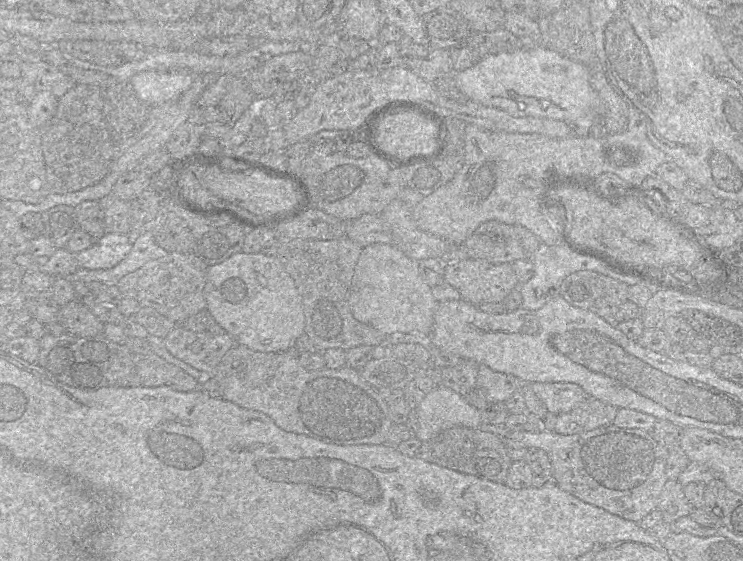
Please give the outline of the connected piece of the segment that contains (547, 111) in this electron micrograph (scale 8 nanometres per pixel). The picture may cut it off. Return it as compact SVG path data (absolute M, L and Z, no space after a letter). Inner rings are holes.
M538 45L533 50L522 50L516 49L513 51L501 52L498 54L493 54L486 56L479 60L472 67L465 69L463 71L454 73L455 81L458 88L467 96L470 101L475 101L482 105L497 108L502 110L514 117L544 117L553 120L564 121L573 128L573 135L579 137L589 137L589 128L595 123L595 116L597 115L598 107L598 95L590 84L590 69L588 66L571 60L568 57L561 55L555 51L552 51L544 46Z

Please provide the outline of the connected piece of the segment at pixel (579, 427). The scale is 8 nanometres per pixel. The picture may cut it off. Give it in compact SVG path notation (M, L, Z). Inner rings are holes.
M588 398L568 413L557 417L554 432L573 435L613 423L618 408L600 400Z

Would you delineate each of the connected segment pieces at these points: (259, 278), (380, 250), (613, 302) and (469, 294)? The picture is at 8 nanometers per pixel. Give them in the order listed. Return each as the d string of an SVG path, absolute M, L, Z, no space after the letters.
M238 252L220 264L209 266L203 289L206 310L236 343L259 352L285 352L294 349L295 340L305 331L301 296L294 280L278 257Z
M374 243L362 248L350 289L350 307L356 320L386 336L395 332L430 335L438 301L421 277L419 263L394 244Z
M579 270L569 274L562 282L559 294L571 305L587 309L607 321L614 323L614 316L618 308L628 301L628 288L610 276L591 270Z
M467 258L446 264L444 282L456 288L461 299L473 305L489 302L503 302L506 296L519 287L517 276L510 263L492 263L484 259Z

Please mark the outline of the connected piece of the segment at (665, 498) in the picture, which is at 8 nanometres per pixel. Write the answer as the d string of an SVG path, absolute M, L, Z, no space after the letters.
M668 479L662 490L657 509L663 515L663 521L672 523L675 520L689 516L693 507L686 499L683 486L678 480Z

